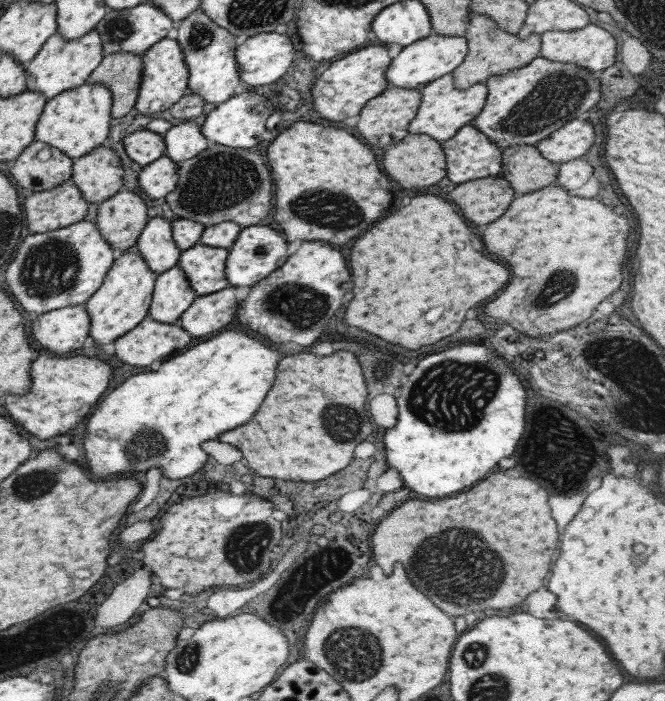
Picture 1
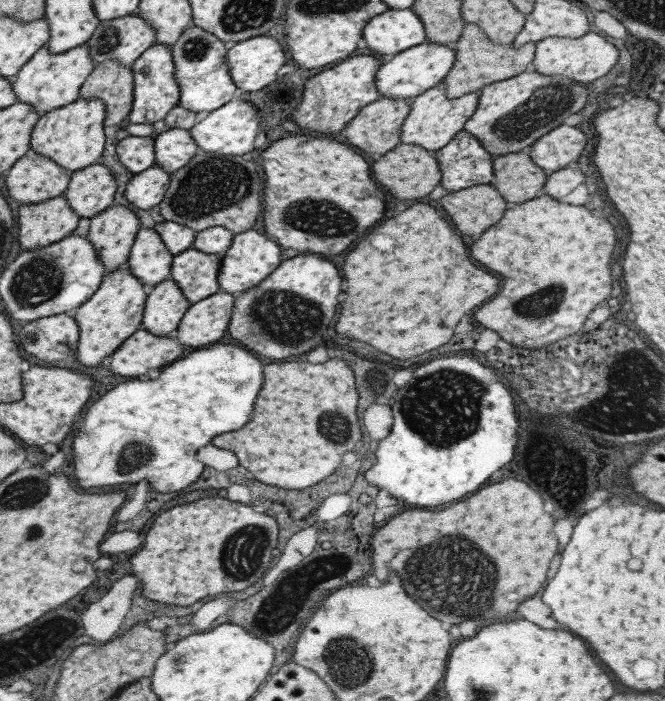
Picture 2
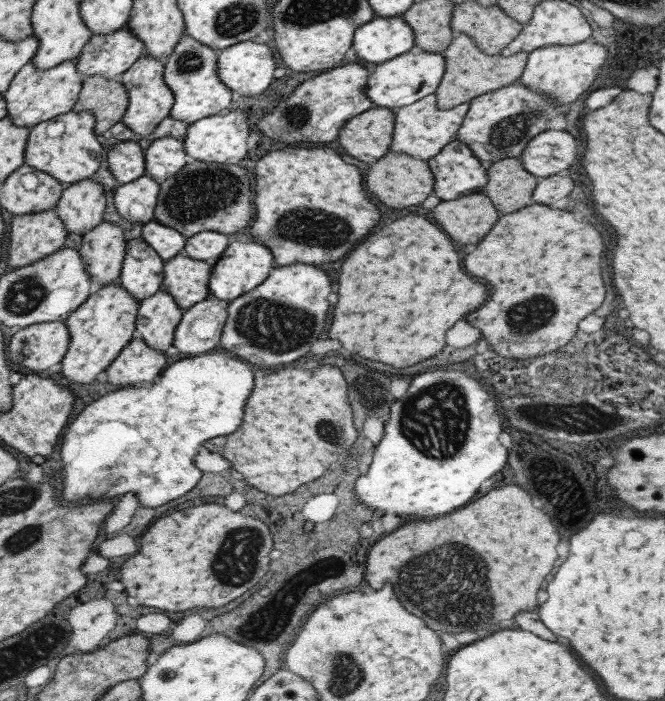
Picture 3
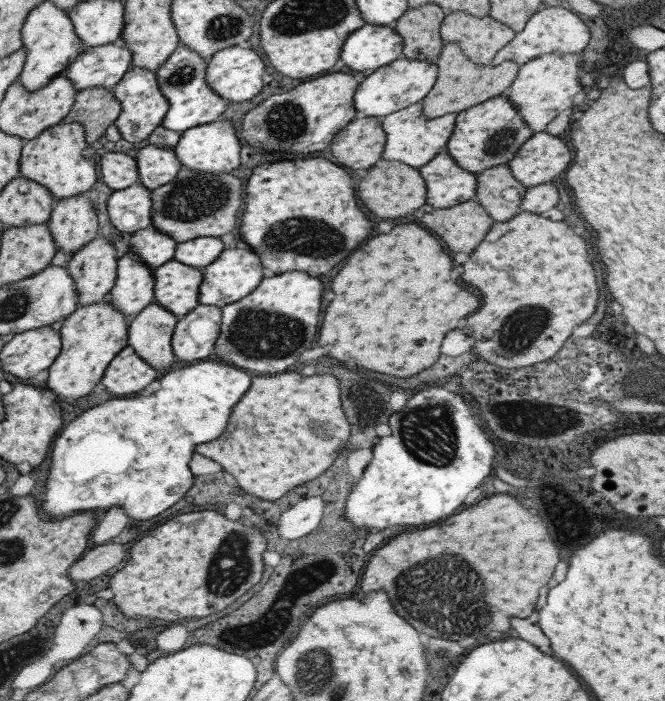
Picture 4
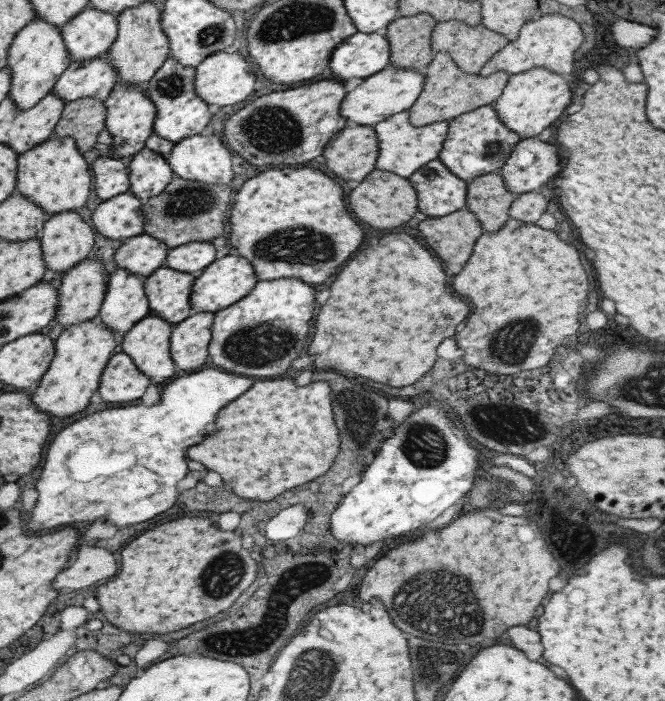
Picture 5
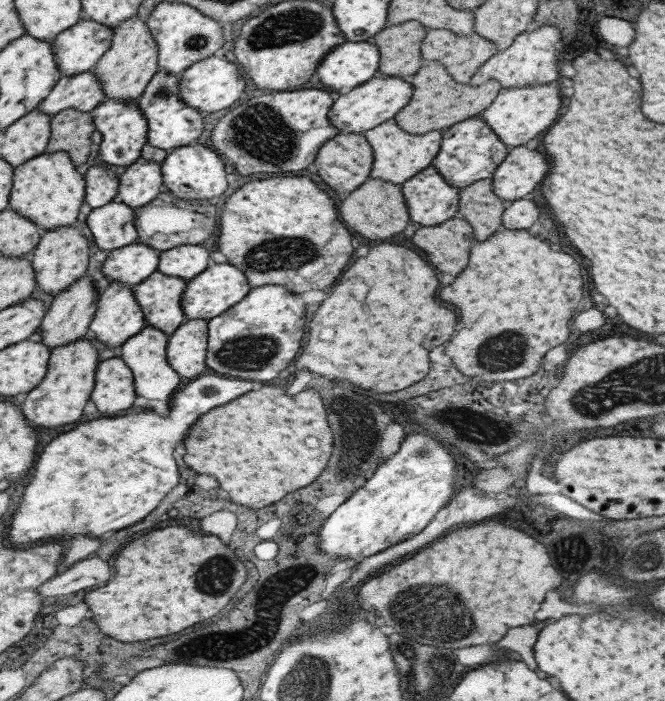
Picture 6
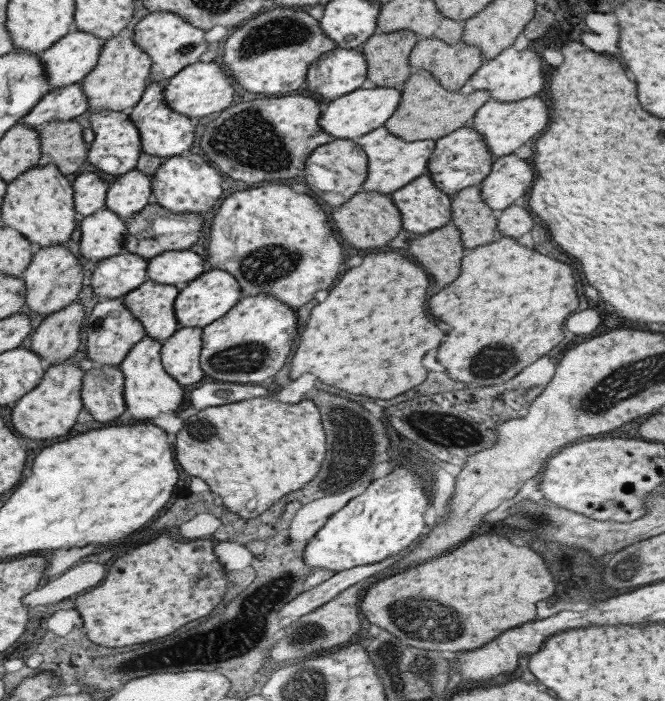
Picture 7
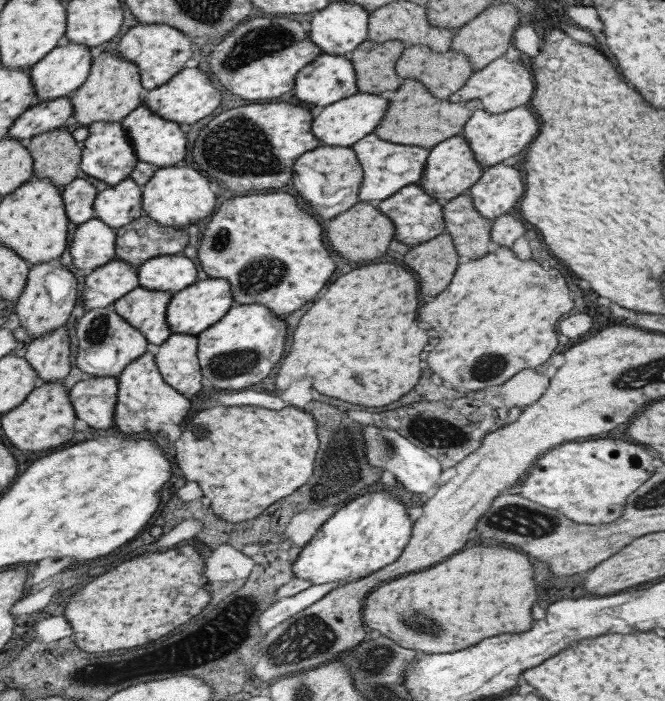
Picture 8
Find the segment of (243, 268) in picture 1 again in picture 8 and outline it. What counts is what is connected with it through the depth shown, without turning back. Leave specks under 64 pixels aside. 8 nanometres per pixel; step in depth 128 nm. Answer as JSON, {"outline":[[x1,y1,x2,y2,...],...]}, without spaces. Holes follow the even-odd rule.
{"outline":[[207,277,172,293,165,310,167,328,173,333,197,336,214,325,233,305,229,282,223,278]]}

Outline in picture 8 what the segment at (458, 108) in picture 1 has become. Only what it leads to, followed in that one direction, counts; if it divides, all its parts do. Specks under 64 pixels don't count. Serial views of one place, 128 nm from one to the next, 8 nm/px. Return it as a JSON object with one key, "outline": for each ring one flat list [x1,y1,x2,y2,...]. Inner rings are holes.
{"outline":[[369,133,353,143,351,150,356,154,361,165,362,180,358,190,359,201,369,201,376,204,395,194,403,186,417,183,422,177,423,168,430,149,422,146,407,146,384,141]]}

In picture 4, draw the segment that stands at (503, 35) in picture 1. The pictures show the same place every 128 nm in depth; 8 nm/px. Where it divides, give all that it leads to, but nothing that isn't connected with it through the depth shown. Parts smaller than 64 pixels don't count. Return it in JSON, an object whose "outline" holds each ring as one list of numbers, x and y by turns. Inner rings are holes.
{"outline":[[444,43,434,63,437,65,435,82,429,93,420,100,423,117,427,118,459,113,479,102,504,94,519,70,519,65,511,60,496,65,479,65,467,59,457,43]]}

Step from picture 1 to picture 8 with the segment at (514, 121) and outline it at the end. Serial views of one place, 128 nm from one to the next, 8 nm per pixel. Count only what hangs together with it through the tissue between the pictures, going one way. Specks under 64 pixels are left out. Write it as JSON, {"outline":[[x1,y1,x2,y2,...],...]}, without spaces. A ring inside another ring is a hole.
{"outline":[[461,134,446,138,430,148,427,161,423,168,422,177,419,178,417,185,435,201,443,204,453,197,461,194,463,190,469,189,477,182,482,174,482,168,475,161,467,141]]}

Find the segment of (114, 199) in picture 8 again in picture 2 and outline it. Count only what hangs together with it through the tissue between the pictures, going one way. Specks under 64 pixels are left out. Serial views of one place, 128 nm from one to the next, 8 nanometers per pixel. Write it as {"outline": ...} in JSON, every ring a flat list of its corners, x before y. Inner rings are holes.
{"outline":[[160,129,153,138,155,163,163,171,171,174,179,170,197,152,191,133,185,129]]}

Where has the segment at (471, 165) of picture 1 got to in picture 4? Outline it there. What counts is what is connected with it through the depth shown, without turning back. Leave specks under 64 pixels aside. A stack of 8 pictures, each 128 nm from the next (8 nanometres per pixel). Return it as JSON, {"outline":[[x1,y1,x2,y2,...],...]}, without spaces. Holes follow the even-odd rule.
{"outline":[[443,150,418,168,425,181,425,203,433,209,446,209,473,199,477,186,476,174,457,165]]}

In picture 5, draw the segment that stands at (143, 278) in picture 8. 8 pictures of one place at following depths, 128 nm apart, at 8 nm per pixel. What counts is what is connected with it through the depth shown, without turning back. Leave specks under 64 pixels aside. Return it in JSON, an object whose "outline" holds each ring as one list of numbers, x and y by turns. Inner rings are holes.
{"outline":[[210,241,188,242,167,250,163,267,197,274,215,260,215,248]]}

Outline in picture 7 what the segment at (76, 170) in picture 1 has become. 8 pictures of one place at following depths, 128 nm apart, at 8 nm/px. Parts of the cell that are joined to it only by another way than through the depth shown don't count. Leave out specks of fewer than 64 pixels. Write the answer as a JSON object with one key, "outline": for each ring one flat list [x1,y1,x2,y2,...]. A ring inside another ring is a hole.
{"outline":[[57,243,57,245,35,248,27,268,23,269,21,279,25,292,23,304,25,303,30,311,47,316,76,300,83,280,83,266,67,246]]}

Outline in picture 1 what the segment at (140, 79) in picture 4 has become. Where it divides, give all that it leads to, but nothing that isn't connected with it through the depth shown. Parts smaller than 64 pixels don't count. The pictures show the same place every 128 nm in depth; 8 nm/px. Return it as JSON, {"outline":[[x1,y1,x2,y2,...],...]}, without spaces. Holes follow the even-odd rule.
{"outline":[[163,37,140,55,143,68,141,68,141,80,134,107,139,113,146,116,158,112,163,113,163,111,167,112,175,102,188,93,187,65,183,61,183,51,175,39]]}

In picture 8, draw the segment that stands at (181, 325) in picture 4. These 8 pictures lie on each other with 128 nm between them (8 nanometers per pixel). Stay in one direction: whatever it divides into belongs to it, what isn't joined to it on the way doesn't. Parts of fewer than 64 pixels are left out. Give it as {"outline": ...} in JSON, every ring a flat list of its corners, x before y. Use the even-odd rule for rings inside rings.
{"outline":[[173,332,163,343,152,348,153,361,163,381,187,398,201,388,196,348,195,335]]}

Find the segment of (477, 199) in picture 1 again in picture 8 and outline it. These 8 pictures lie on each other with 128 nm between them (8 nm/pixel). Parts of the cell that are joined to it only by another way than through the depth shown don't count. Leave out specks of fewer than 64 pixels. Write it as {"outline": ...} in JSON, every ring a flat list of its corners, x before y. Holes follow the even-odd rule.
{"outline":[[443,232,431,240,411,246,403,261,417,274,419,290,435,296,449,284,460,259,451,236]]}

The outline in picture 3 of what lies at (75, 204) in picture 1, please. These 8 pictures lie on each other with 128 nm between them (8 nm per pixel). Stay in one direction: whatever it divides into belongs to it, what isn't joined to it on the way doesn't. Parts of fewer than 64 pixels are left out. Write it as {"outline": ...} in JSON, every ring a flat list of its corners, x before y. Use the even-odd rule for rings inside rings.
{"outline":[[55,209,13,215,9,224,7,270,29,265,60,249,67,230]]}

